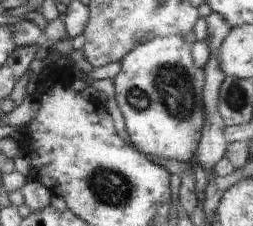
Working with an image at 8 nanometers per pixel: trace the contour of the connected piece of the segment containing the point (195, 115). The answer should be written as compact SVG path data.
M174 34L153 38L131 51L121 62L120 72L114 77L114 98L125 120L126 132L132 145L143 154L167 161L189 162L199 150L201 129L205 125L202 93L204 71L194 64L191 45Z

